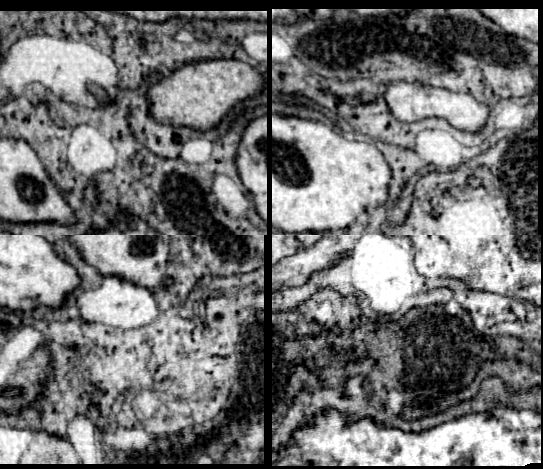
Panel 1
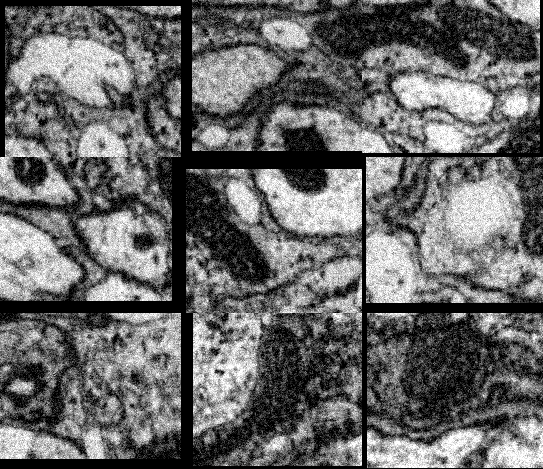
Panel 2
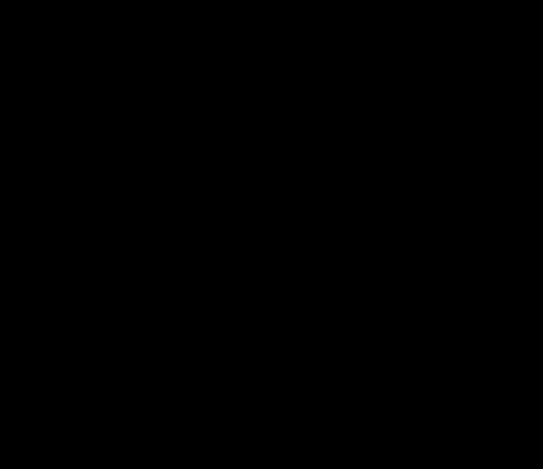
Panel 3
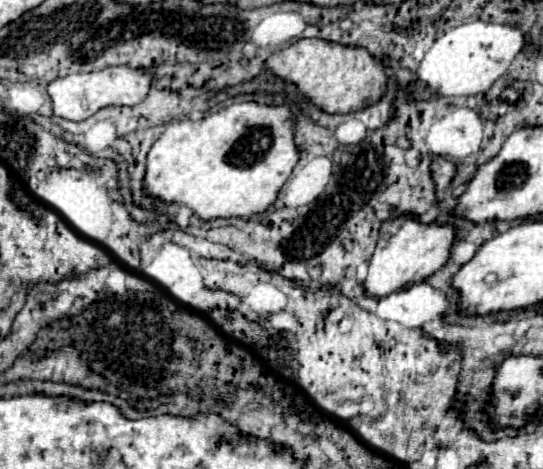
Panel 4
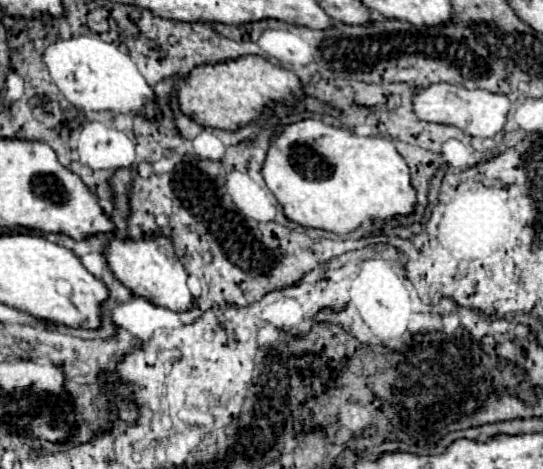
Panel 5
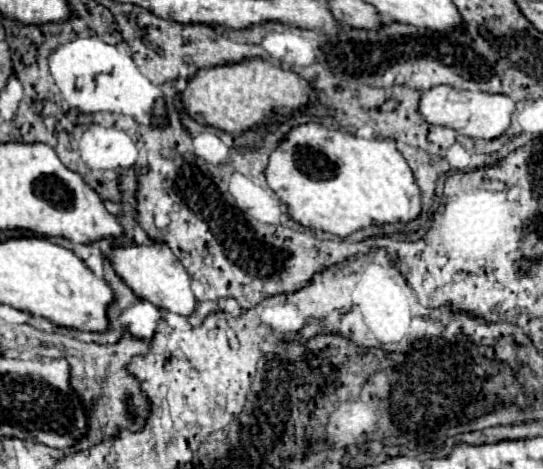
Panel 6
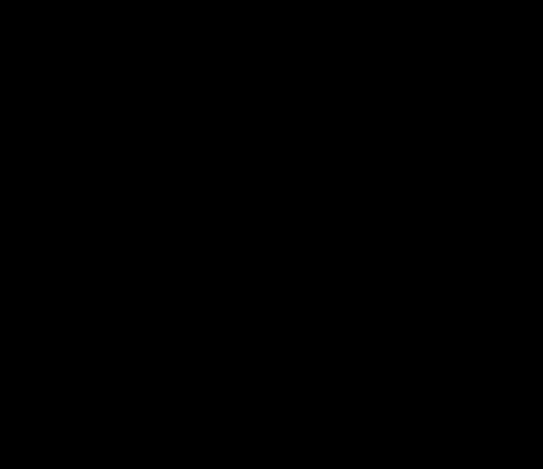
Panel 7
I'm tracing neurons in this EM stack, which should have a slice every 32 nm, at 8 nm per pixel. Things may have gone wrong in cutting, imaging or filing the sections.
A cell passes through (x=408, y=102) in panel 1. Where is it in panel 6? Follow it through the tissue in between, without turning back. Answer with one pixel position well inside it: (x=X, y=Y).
(x=479, y=115)

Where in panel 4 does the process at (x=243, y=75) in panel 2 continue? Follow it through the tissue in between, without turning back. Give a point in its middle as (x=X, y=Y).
(x=334, y=79)

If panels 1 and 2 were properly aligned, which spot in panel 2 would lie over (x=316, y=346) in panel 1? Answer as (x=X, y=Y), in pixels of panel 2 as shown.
(x=330, y=346)

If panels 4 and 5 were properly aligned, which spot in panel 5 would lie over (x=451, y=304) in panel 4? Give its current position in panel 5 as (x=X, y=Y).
(x=101, y=314)

